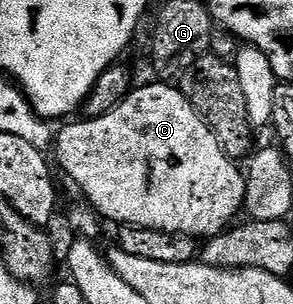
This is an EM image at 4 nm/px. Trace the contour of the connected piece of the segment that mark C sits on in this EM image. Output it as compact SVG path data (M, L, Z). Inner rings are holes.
M157 82L161 84L145 84L134 87L127 99L122 104L115 106L107 114L103 114L94 120L81 118L78 124L69 124L65 129L58 131L55 136L55 153L61 168L77 183L77 188L90 200L92 211L100 214L106 221L114 220L117 226L132 226L135 228L150 228L151 230L163 230L171 234L183 234L184 236L195 236L208 238L216 236L218 232L224 232L234 223L233 215L242 211L245 202L245 177L242 169L234 161L230 160L228 154L221 148L217 141L217 135L210 130L191 102L181 93L180 87L171 85L169 82Z

